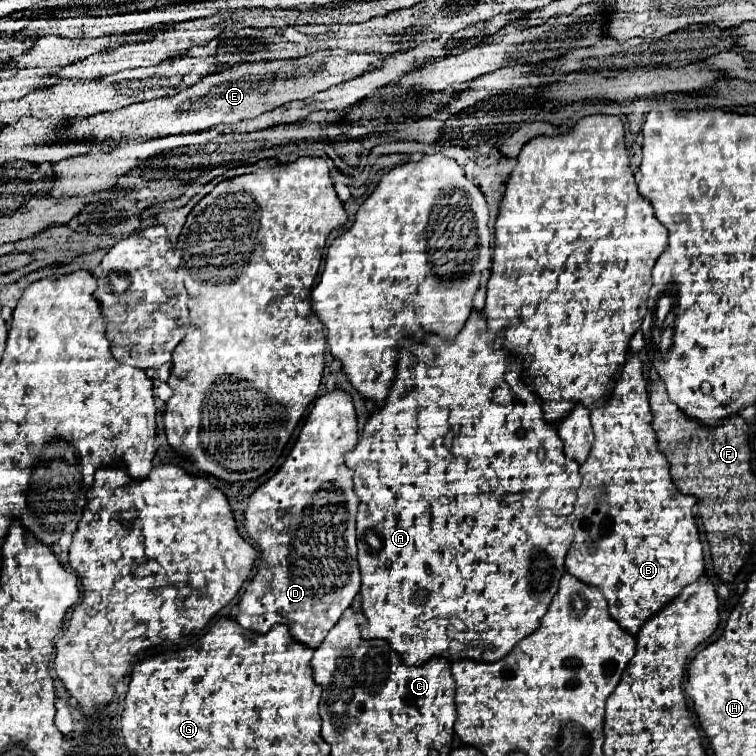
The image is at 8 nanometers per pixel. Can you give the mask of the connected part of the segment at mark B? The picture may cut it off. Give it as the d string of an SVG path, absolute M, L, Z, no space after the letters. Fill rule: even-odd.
M632 356L620 380L614 386L612 398L592 410L594 444L588 460L580 466L582 486L574 504L574 542L566 556L566 572L588 586L598 586L608 602L608 614L632 636L638 634L646 618L660 612L668 602L678 598L682 590L704 574L702 542L694 518L694 496L678 492L670 478L670 464L658 450L658 440L652 430L652 412L648 406L648 382L642 376L642 362Z

